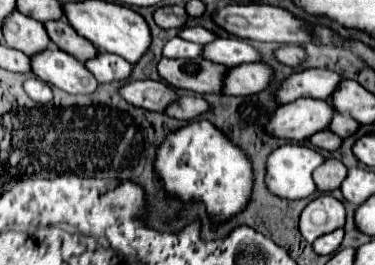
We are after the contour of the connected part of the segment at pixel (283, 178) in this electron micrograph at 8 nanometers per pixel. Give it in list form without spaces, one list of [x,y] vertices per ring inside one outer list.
[[[294,142],[276,148],[268,156],[266,184],[282,198],[308,198],[316,192],[312,172],[326,158],[312,146]]]

